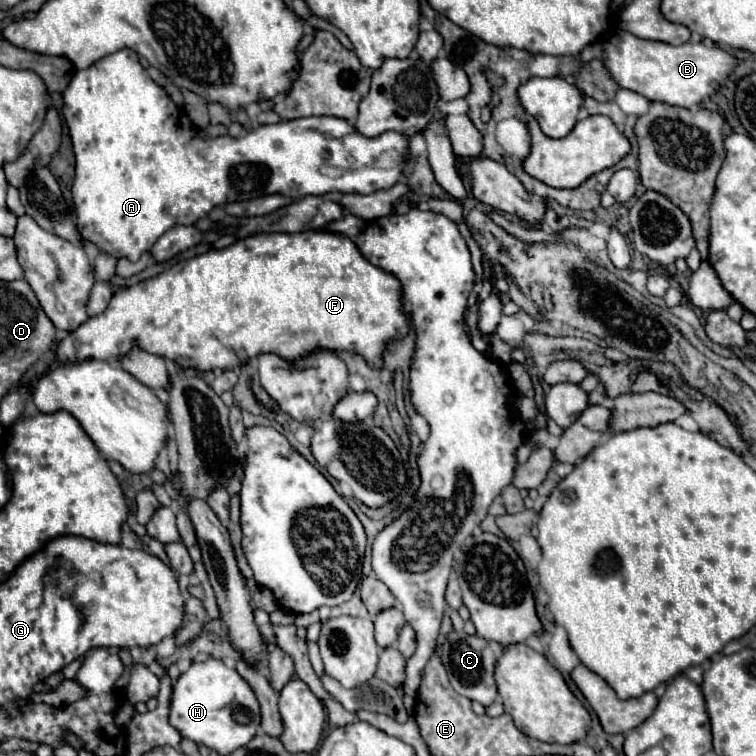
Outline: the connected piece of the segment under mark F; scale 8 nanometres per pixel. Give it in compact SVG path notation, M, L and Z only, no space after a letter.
M302 231L294 235L266 233L238 241L226 249L206 251L176 263L156 277L120 289L102 315L88 319L60 341L52 367L84 359L116 361L118 355L126 355L134 343L154 355L172 359L178 365L192 365L200 371L216 367L232 369L260 353L276 353L292 361L316 347L334 351L352 349L360 353L368 365L380 367L386 343L406 333L408 315L402 311L398 279L368 263L350 237L328 231Z

